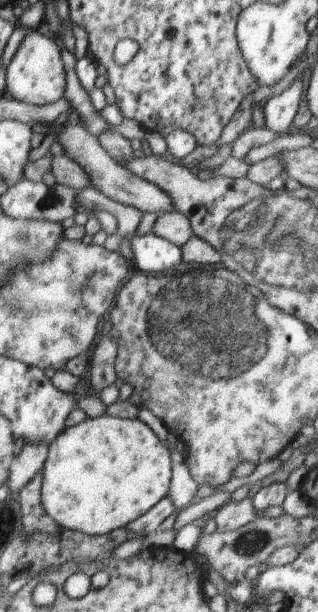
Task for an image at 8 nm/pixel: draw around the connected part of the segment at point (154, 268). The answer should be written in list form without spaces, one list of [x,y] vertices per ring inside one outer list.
[[[153,230],[145,234],[137,234],[135,231],[128,239],[131,242],[133,262],[143,272],[159,274],[175,271],[181,264],[181,247],[157,236]]]

